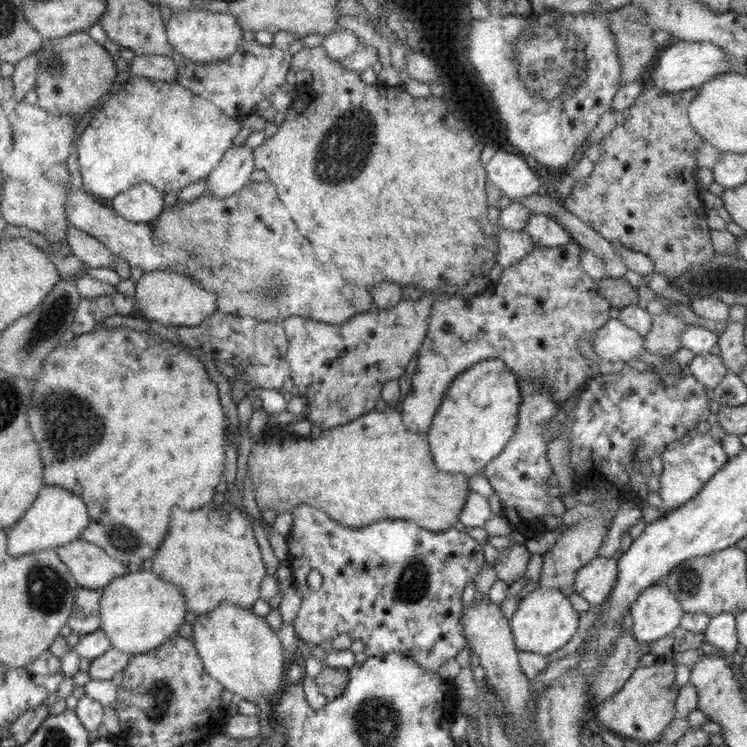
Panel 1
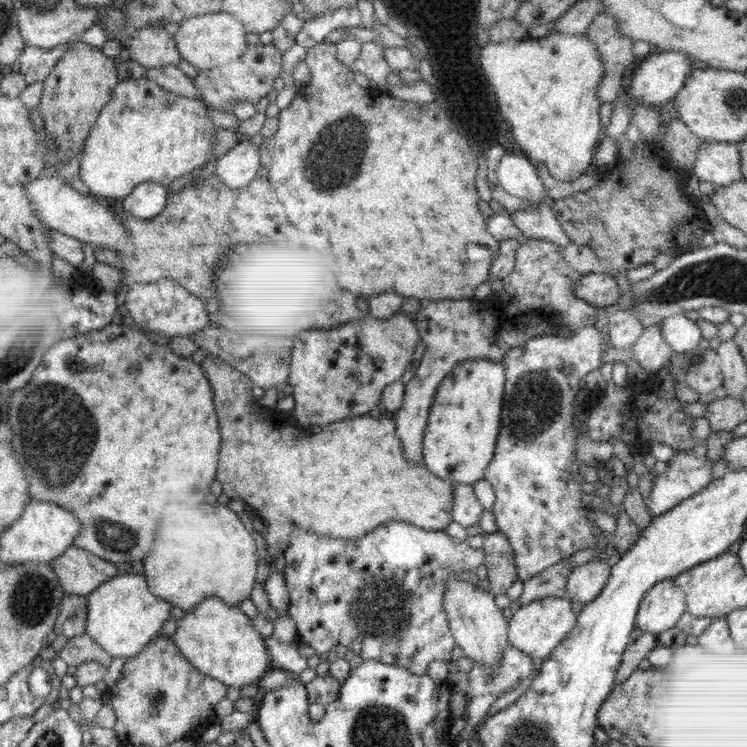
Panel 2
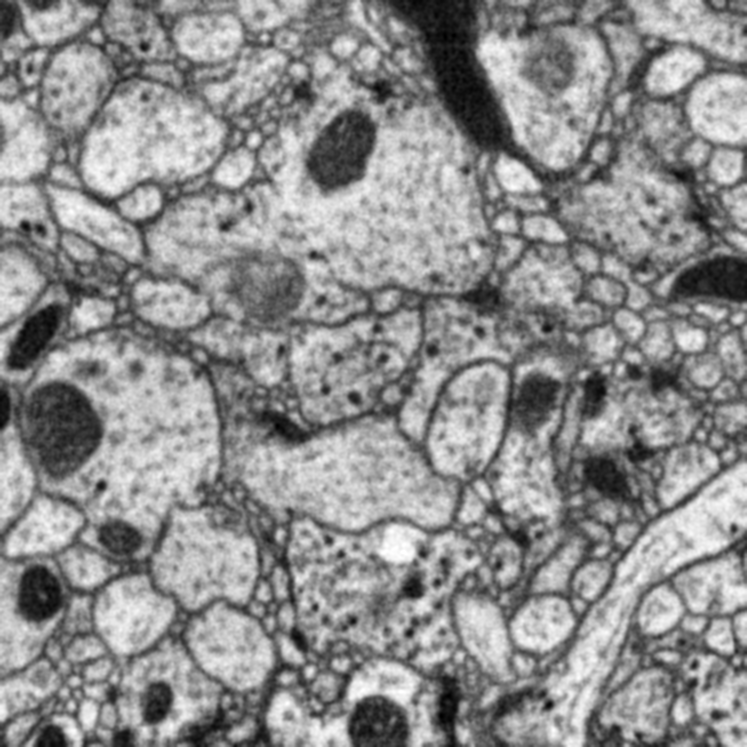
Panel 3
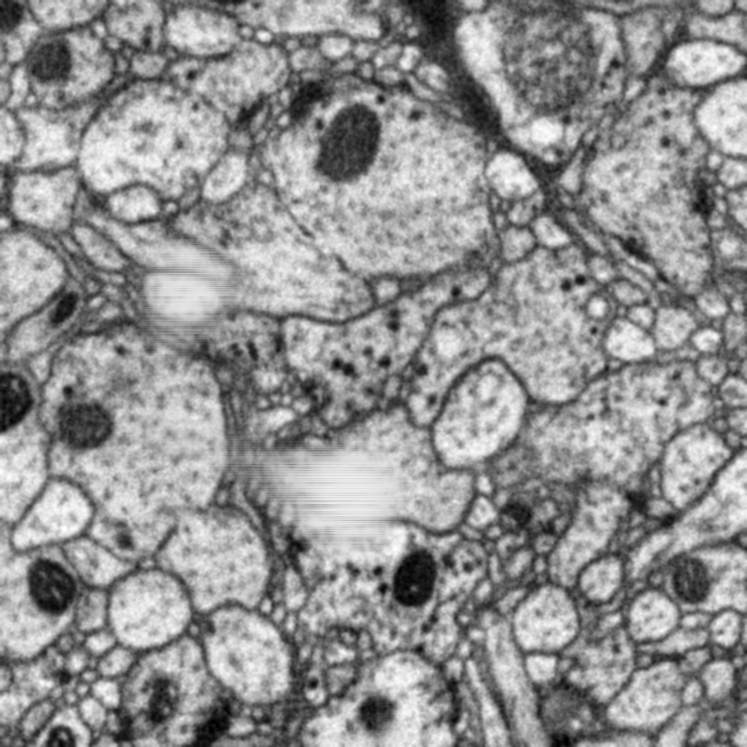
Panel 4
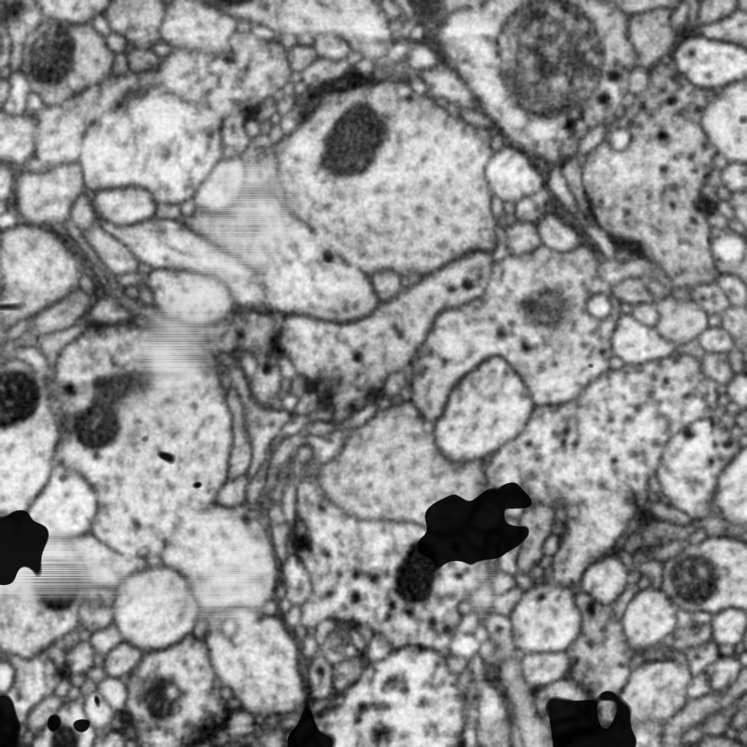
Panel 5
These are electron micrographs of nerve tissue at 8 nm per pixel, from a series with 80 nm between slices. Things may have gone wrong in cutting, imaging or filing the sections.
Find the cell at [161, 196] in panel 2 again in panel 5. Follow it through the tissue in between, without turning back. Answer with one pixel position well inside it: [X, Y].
[126, 207]

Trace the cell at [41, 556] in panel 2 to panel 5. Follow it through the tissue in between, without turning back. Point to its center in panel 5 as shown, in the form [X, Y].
[68, 509]

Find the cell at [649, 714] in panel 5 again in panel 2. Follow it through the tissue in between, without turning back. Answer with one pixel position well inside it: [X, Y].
[635, 712]

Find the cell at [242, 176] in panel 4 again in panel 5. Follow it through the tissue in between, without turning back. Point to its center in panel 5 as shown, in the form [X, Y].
[225, 186]

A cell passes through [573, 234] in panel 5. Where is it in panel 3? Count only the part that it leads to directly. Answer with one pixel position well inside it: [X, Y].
[541, 228]

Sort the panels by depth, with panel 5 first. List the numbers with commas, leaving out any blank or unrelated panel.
5, 4, 1, 3, 2

